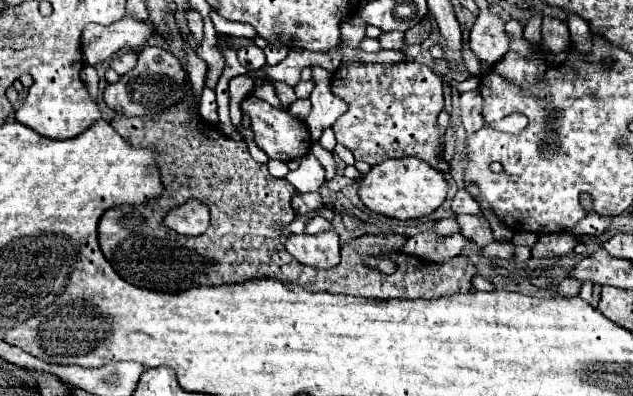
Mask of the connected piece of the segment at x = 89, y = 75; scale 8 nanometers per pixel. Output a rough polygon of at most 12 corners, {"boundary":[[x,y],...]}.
{"boundary":[[86,65],[80,77],[91,98],[99,96],[99,76],[95,67]]}

